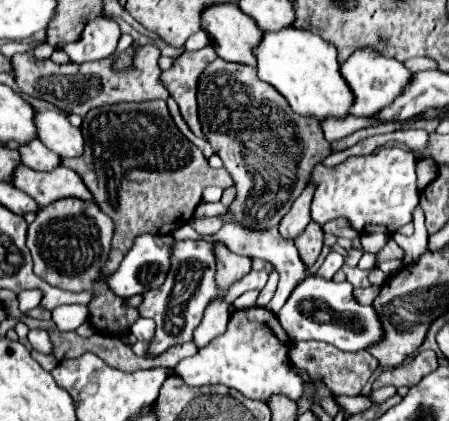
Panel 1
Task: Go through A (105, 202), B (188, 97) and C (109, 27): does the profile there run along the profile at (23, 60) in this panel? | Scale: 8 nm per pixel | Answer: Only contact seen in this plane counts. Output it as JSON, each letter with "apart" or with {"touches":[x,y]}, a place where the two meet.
{"A":{"touches":[125,101]},"B":{"touches":[163,85]},"C":{"touches":[91,61]}}

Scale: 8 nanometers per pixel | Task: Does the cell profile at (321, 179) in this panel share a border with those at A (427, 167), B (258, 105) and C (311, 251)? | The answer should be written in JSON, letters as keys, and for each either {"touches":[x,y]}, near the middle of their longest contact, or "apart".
{"A":{"touches":[416,176]},"B":{"touches":[311,171]},"C":{"touches":[317,223]}}

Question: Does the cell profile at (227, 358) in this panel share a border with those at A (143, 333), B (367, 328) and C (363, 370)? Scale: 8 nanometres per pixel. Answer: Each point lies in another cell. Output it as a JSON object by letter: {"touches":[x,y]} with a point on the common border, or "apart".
{"A":"apart","B":{"touches":[284,329]},"C":{"touches":[290,354]}}

